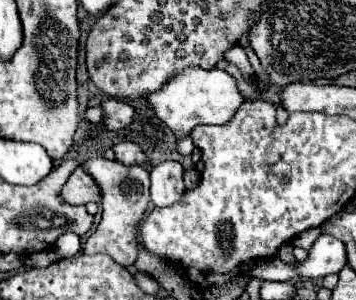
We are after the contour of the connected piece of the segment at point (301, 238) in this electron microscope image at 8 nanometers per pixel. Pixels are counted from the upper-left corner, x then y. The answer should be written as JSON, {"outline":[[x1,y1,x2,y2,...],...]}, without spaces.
{"outline":[[319,228,305,230,305,232,301,232,299,236,295,236,295,238,291,240,291,244,293,244,293,246,299,246,299,248,305,248,305,250,309,250,309,248,313,246,313,242,319,238,319,234,321,234,321,230,319,230]]}

